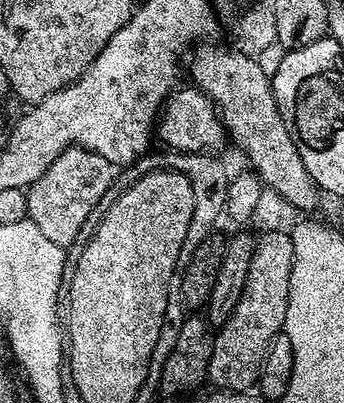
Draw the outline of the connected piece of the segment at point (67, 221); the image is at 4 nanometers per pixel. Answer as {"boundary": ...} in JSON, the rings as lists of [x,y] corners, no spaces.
{"boundary":[[[80,147],[65,149],[25,193],[28,220],[33,221],[51,243],[69,247],[88,223],[93,208],[101,200],[106,200],[105,192],[113,185],[113,173],[115,166],[103,159],[103,155],[95,155]]]}

